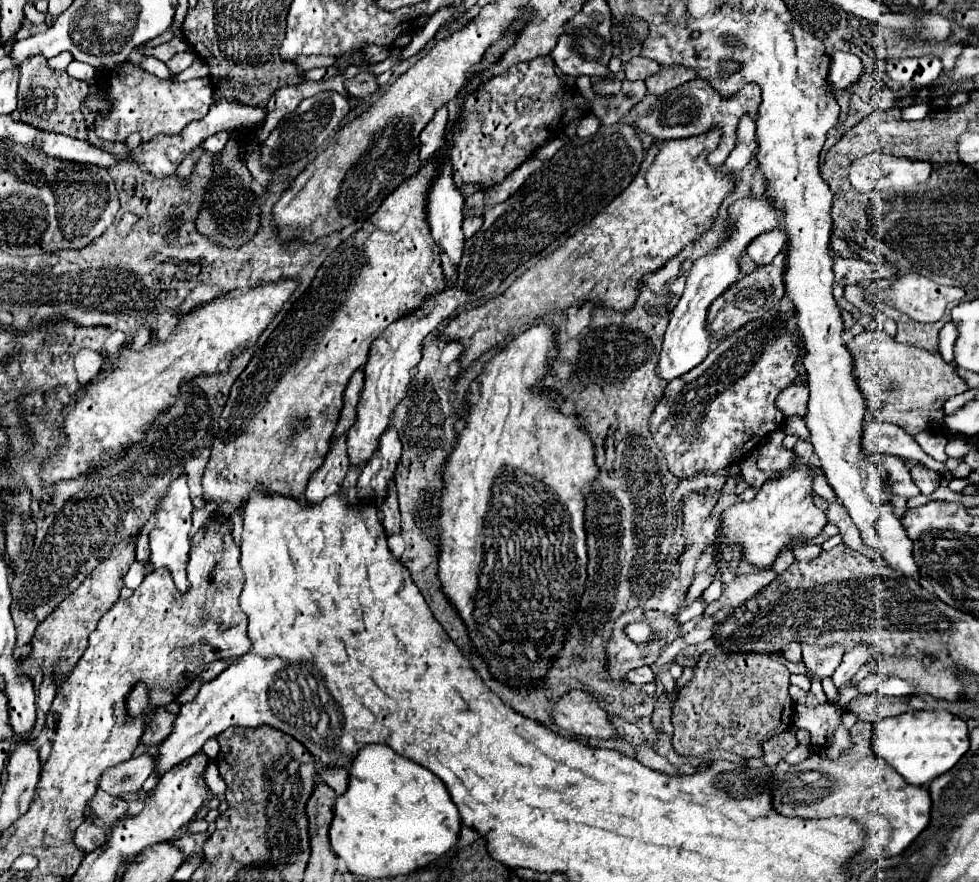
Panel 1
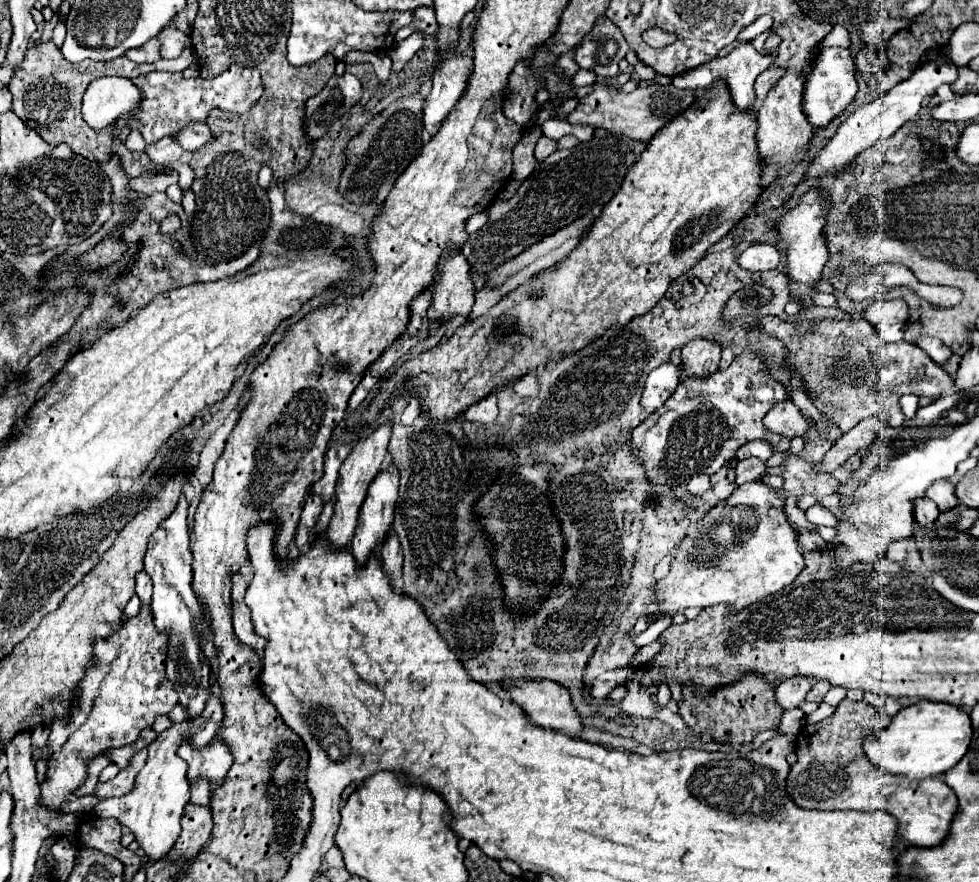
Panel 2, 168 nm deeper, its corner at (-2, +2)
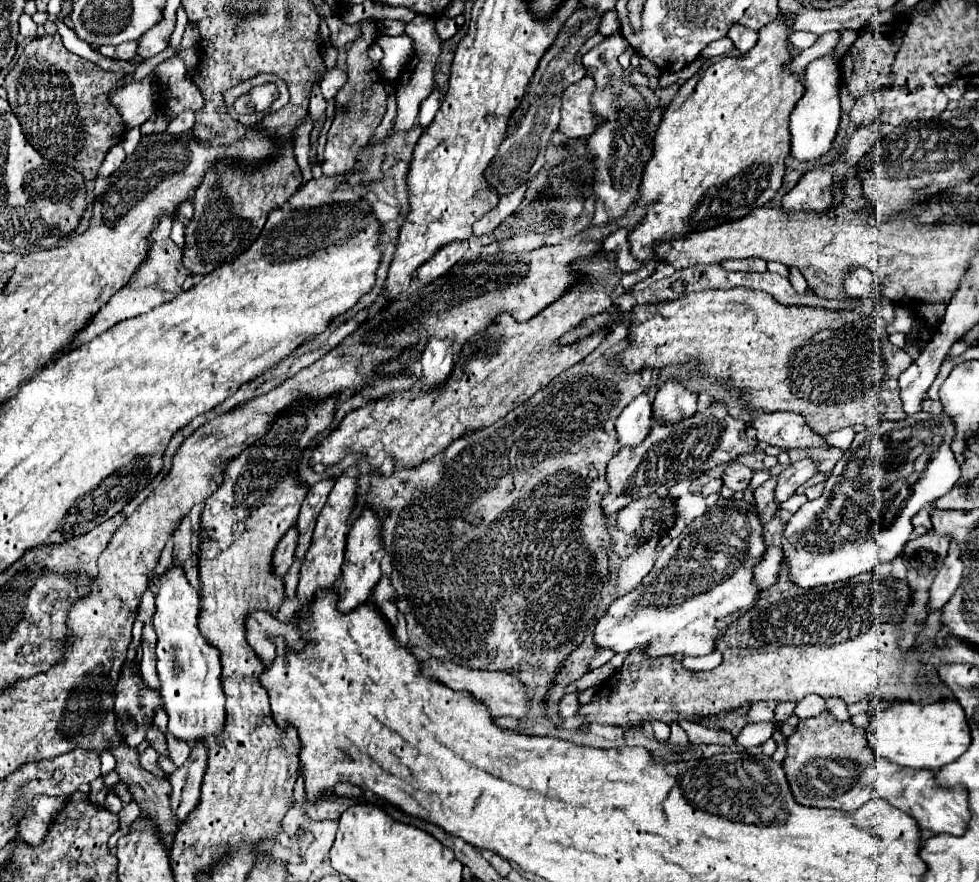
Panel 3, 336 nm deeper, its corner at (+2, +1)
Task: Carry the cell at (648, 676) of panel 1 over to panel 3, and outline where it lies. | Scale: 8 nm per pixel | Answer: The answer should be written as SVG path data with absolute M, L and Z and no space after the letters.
M569 693L565 697L561 697L559 701L559 719L567 719L567 717L573 717L575 711L579 707L579 701L577 701L577 693Z

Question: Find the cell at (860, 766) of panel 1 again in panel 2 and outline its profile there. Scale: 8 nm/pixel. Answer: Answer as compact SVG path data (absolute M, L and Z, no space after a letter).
M843 700L837 706L833 716L829 716L817 724L803 726L803 730L799 732L799 738L797 738L799 760L791 766L791 772L787 776L787 792L789 792L791 800L799 808L805 808L805 810L863 810L863 812L887 810L897 820L897 838L901 842L907 842L911 846L919 846L919 848L937 846L947 836L949 822L957 810L957 796L939 778L909 782L909 780L891 776L889 772L877 768L877 764L873 764L869 760L869 756L865 756L861 742L871 732L885 728L885 724L889 724L889 718L881 710L877 710L865 702Z

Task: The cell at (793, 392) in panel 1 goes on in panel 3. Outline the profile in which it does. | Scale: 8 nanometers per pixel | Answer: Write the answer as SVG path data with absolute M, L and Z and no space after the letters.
M789 411L751 413L751 429L755 429L757 441L781 449L829 447L823 437L817 437L817 433L813 433L807 427L805 419L799 413Z

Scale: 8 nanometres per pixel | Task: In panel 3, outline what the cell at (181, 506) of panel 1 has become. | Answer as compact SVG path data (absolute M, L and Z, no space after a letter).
M171 567L161 577L151 579L159 587L153 627L157 631L157 673L161 695L169 717L167 729L181 741L197 741L207 735L219 735L225 721L225 695L221 689L219 653L197 629L199 595L189 585L181 567Z

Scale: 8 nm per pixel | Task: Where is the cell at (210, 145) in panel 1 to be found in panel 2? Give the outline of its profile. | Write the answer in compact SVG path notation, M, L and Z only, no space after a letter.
M203 122L189 124L185 130L175 134L175 138L183 146L183 150L187 150L187 152L195 152L197 148L203 148L205 144L213 142L213 134L211 134L209 126L203 124Z

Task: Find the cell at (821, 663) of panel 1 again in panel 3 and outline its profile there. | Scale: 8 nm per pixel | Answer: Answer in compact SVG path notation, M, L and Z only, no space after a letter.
M759 701L759 703L753 703L747 711L747 717L749 717L749 723L769 723L773 721L773 709L775 709L775 701Z

